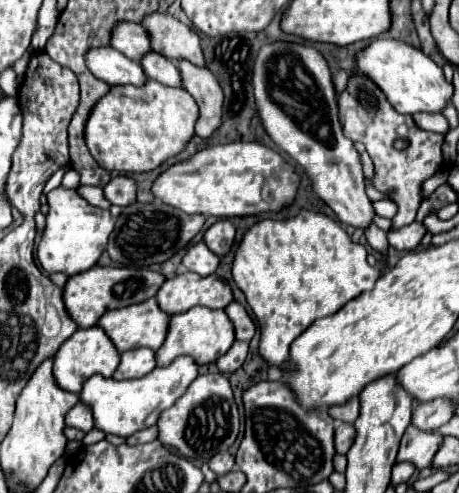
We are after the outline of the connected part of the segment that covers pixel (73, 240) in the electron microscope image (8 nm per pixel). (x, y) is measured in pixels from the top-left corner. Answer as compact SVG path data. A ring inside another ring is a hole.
M62 185L48 193L48 205L50 213L46 215L46 227L36 249L42 269L46 273L64 273L70 277L94 267L114 229L114 217L110 211L90 205L74 189L66 189Z

